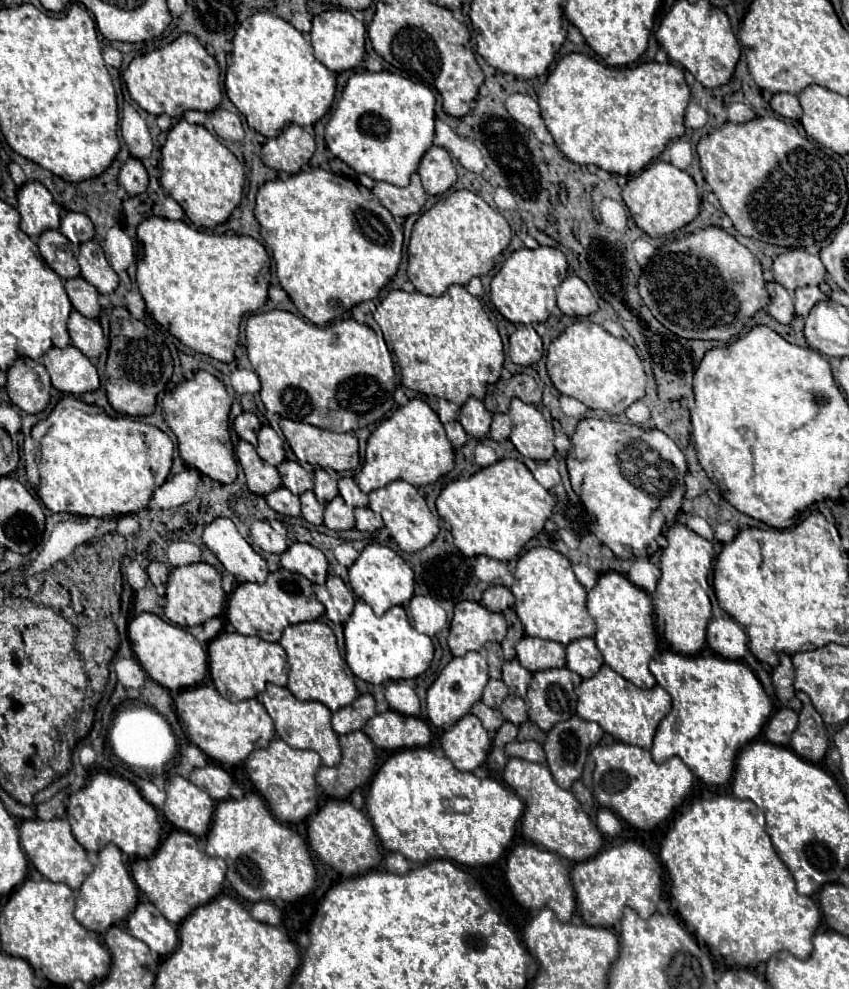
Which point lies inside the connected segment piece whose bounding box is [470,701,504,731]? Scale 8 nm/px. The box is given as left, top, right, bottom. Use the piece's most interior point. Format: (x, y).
(490, 718)

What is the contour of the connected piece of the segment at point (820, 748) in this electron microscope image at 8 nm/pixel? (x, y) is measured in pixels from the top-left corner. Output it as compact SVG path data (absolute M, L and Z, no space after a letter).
M796 691L798 699L804 703L800 711L800 721L798 727L792 735L790 747L804 759L818 763L828 749L828 735L826 735L826 725L820 717L820 713L814 709L810 697L802 691Z

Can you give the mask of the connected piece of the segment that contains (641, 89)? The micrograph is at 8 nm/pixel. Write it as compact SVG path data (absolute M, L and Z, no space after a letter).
M582 53L564 55L538 93L542 119L558 149L578 165L596 165L618 175L634 175L642 171L664 151L670 139L684 135L684 111L688 101L690 87L686 85L684 69L676 63L650 61L634 67L608 67Z

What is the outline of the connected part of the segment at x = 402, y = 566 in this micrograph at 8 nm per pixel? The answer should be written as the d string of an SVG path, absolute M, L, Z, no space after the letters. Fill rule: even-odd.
M378 543L364 547L360 557L350 567L348 579L350 579L350 587L354 589L354 593L362 601L366 601L374 609L376 615L386 613L394 605L408 603L414 595L414 571L408 567L408 563L398 553L394 553L390 547L378 545Z

